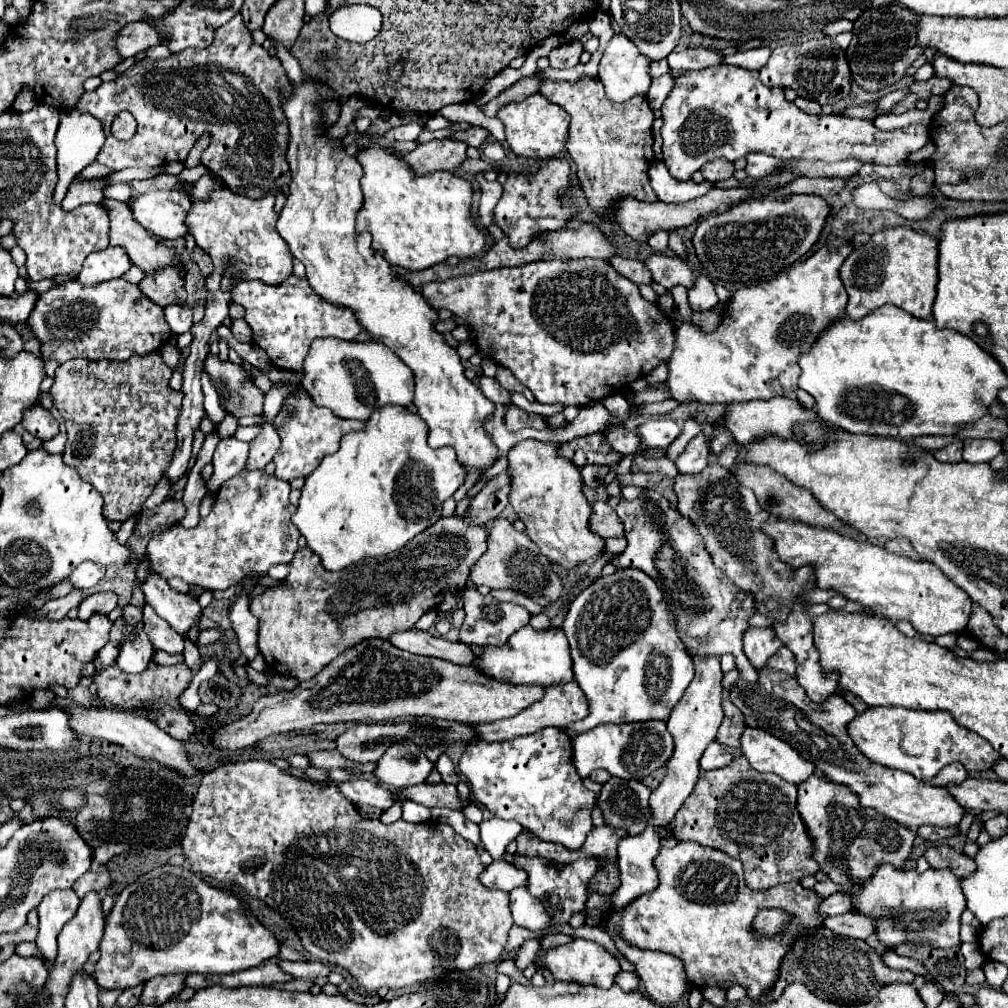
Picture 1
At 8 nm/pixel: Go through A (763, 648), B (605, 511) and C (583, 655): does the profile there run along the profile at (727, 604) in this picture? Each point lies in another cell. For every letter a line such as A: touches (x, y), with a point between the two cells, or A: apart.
A: touches (744, 652)
B: touches (619, 521)
C: touches (665, 601)

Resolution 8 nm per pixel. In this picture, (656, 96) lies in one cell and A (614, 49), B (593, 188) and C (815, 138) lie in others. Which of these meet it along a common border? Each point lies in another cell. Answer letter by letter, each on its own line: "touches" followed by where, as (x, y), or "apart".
A: touches (649, 87)
B: touches (648, 103)
C: touches (668, 94)

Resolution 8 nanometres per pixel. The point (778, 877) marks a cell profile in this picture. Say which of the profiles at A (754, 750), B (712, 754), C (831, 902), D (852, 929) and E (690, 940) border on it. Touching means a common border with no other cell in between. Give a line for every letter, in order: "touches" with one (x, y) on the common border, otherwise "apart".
A: touches (767, 772)
B: touches (717, 768)
C: apart
D: apart
E: touches (741, 863)

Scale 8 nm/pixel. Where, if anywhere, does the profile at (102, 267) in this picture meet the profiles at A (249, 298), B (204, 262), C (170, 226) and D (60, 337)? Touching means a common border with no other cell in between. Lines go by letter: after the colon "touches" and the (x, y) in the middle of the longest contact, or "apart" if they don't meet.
A: apart
B: apart
C: apart
D: touches (96, 283)

